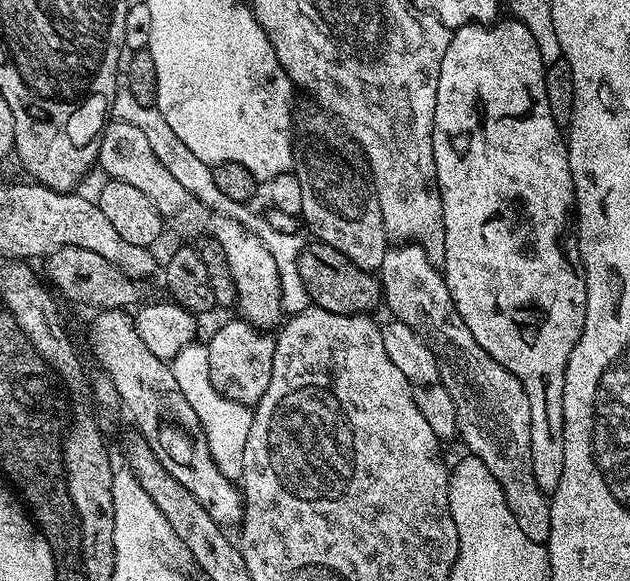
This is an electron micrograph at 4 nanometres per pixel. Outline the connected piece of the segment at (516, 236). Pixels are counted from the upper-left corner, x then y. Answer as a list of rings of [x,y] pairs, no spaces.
[[[515,18],[501,19],[490,24],[464,24],[452,33],[450,46],[446,46],[446,58],[442,58],[442,70],[438,78],[438,98],[434,110],[434,162],[436,163],[436,181],[440,187],[440,201],[444,215],[444,245],[446,258],[442,265],[444,281],[450,290],[450,298],[454,298],[454,306],[470,326],[470,334],[526,390],[526,398],[530,402],[530,450],[534,478],[543,492],[551,494],[558,490],[558,482],[562,482],[562,466],[564,465],[564,415],[562,414],[562,394],[564,393],[564,371],[568,365],[570,354],[578,342],[586,322],[586,278],[584,263],[580,261],[580,246],[578,233],[574,227],[574,209],[576,207],[576,187],[570,174],[568,161],[568,146],[561,125],[554,122],[550,114],[550,102],[546,102],[545,65],[542,54],[538,54],[538,42],[534,42],[534,34],[522,26]]]

